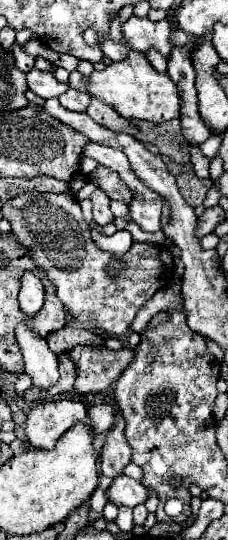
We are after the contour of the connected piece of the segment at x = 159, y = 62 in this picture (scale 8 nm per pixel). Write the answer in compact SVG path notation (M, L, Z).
M158 50L146 52L146 58L148 58L148 62L150 62L158 72L166 72L166 58L164 58Z

